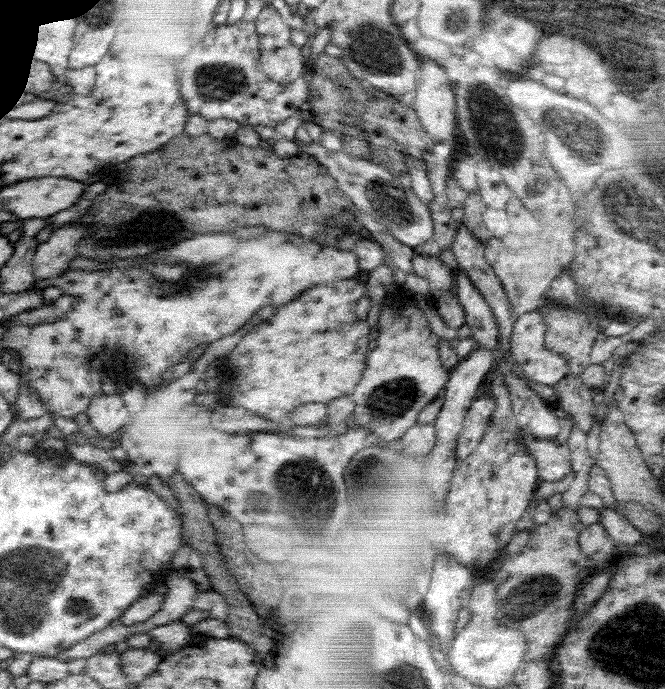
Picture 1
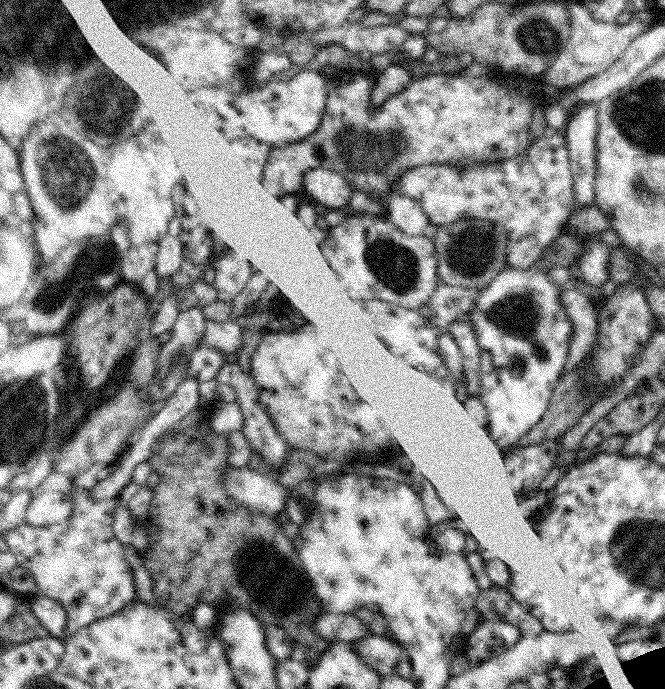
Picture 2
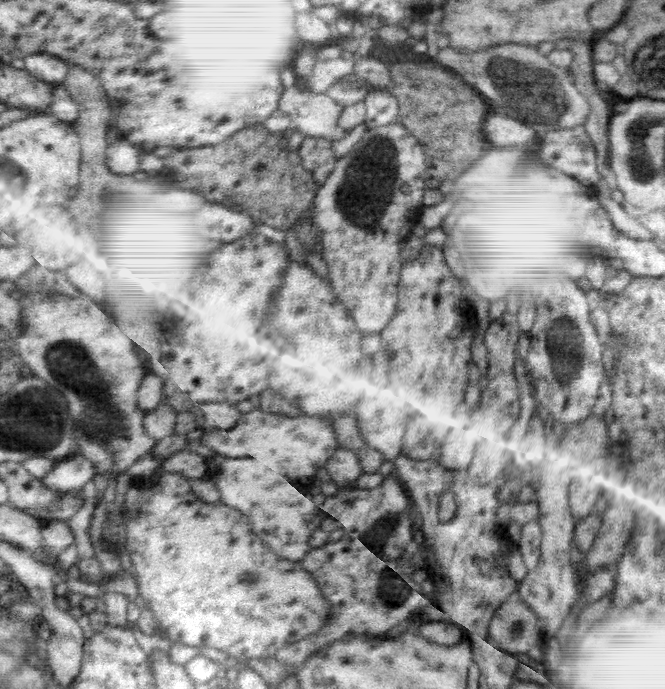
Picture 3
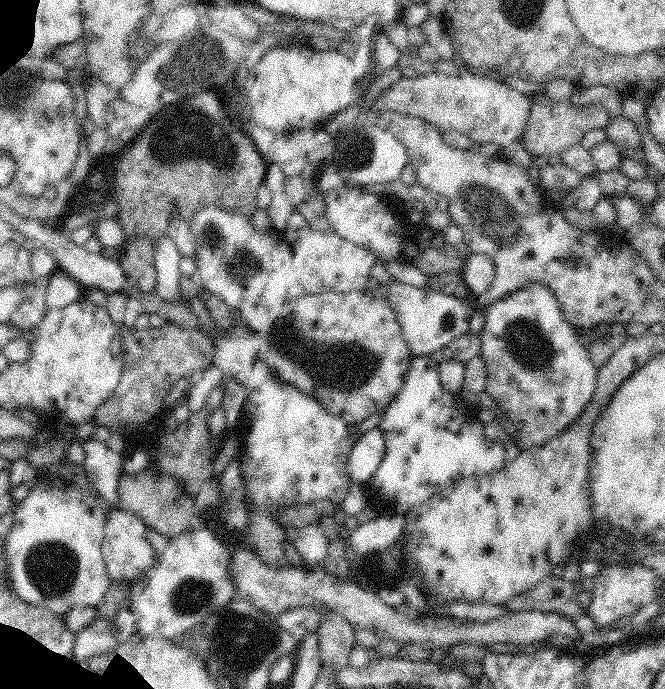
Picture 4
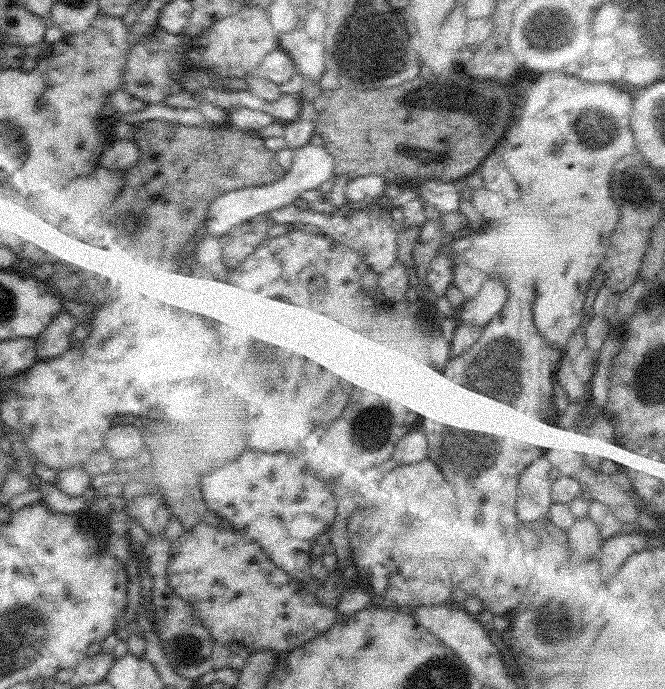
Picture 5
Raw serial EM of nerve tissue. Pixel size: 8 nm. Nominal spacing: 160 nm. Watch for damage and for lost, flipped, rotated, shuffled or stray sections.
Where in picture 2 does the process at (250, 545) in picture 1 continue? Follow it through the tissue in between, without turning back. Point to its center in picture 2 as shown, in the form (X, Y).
(582, 314)

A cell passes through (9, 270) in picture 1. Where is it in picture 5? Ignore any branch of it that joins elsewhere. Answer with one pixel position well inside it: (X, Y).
(13, 356)

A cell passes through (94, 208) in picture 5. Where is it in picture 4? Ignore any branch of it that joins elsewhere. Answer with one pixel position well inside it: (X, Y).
(103, 465)

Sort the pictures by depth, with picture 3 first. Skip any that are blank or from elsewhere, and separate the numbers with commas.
3, 4, 5, 2, 1

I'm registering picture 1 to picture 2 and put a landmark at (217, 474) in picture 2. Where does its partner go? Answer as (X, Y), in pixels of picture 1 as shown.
(264, 212)

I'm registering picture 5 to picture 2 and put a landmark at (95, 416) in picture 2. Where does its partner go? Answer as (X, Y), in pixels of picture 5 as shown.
(360, 118)

